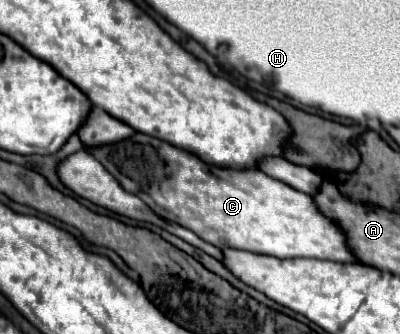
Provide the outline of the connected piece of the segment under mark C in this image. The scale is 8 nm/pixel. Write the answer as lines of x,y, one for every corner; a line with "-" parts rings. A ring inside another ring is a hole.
136,132
130,140
110,144
104,148
86,148
102,166
128,190
140,196
158,216
178,222
202,240
222,248
248,250
254,254
276,256
276,258
320,258
334,262
360,262
348,246
346,232
328,216
324,216
312,202
312,196
296,192
292,186
266,176
260,170
224,170
204,164
198,156
184,152
172,144
164,144
152,136

